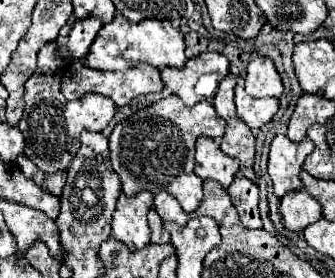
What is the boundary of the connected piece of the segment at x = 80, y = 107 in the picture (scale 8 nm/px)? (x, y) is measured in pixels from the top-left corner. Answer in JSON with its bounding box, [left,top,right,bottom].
[18,39,116,173]

